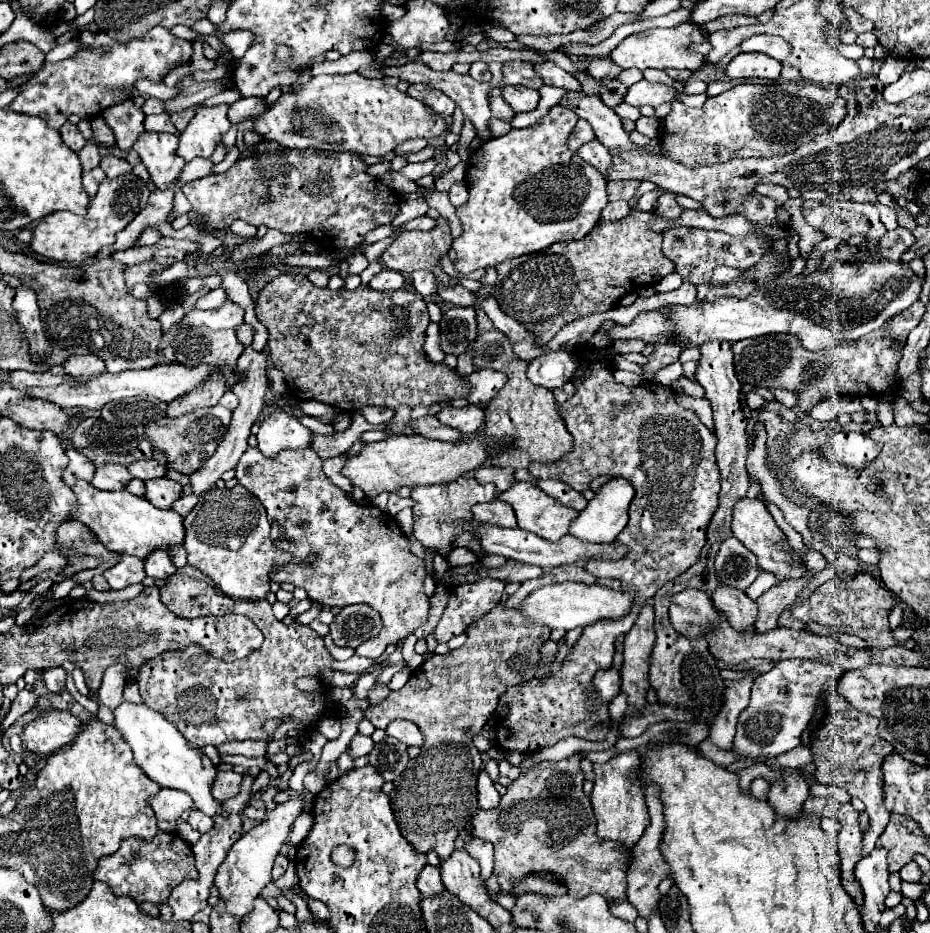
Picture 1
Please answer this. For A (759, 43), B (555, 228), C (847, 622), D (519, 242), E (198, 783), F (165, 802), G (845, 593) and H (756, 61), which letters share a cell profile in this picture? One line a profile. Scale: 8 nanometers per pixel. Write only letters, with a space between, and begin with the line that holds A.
A
B D
C G
E
F
H

